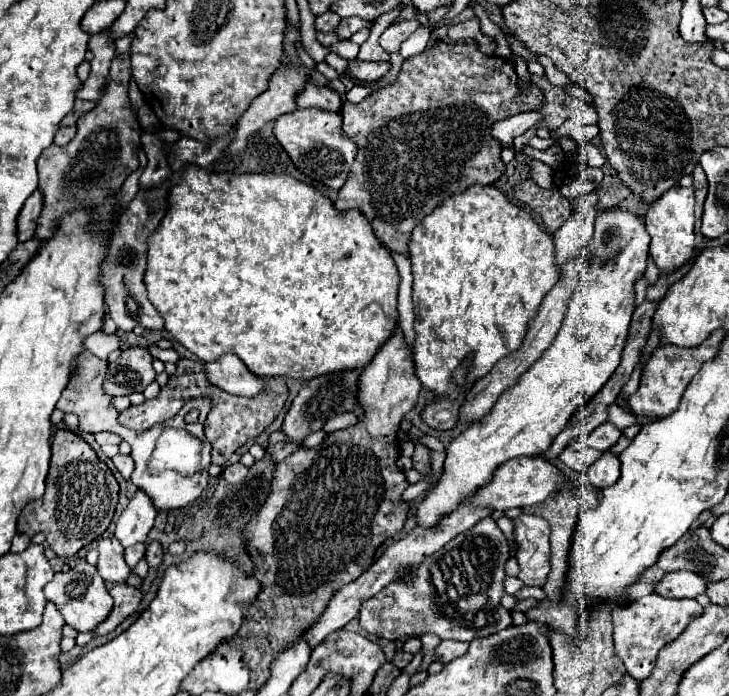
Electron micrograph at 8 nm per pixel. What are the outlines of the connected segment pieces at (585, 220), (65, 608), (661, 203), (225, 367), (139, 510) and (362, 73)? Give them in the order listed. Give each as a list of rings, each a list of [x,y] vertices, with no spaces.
[[[595,192],[579,198],[577,204],[579,204],[577,214],[573,214],[553,234],[555,236],[555,258],[557,258],[559,268],[565,264],[565,260],[577,256],[593,236],[593,222],[595,222],[595,216],[597,216],[597,212],[595,212],[595,206],[597,206]]]
[[[81,560],[69,572],[55,574],[53,580],[45,586],[45,596],[57,604],[57,610],[63,614],[65,622],[77,632],[93,632],[97,624],[101,624],[113,610],[113,598],[109,596],[105,580],[97,574],[97,568],[85,560]]]
[[[679,186],[679,188],[671,188],[669,192],[665,192],[647,210],[645,226],[647,226],[647,232],[651,236],[649,254],[653,256],[655,264],[659,266],[659,270],[675,270],[675,268],[679,268],[681,264],[685,264],[691,258],[693,244],[695,244],[693,206],[695,206],[693,188]]]
[[[225,354],[221,356],[221,360],[209,362],[205,366],[209,382],[229,394],[257,396],[259,392],[265,390],[263,378],[249,372],[249,368],[235,354]]]
[[[137,490],[137,494],[127,504],[123,514],[117,518],[117,524],[115,524],[117,540],[125,548],[139,544],[139,542],[145,542],[149,530],[155,524],[155,516],[157,516],[157,510],[151,504],[149,496],[141,490]]]
[[[349,60],[351,76],[357,80],[379,80],[389,72],[389,62],[363,62],[363,60]]]

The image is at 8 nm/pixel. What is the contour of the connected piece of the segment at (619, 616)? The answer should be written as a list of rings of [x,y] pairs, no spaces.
[[[649,594],[639,600],[633,600],[633,604],[627,604],[627,608],[613,608],[613,644],[615,654],[621,658],[621,662],[627,668],[627,674],[635,680],[643,680],[653,670],[653,662],[657,660],[657,652],[673,642],[687,624],[701,616],[703,608],[693,598],[663,598],[659,594]]]

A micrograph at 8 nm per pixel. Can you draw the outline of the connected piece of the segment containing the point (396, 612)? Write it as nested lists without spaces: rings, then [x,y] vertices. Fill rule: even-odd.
[[[485,518],[477,522],[467,536],[457,534],[449,544],[445,544],[441,550],[425,558],[417,568],[417,576],[413,578],[413,582],[395,580],[387,584],[377,596],[369,598],[359,612],[361,628],[367,630],[369,634],[375,634],[387,640],[397,640],[401,636],[421,636],[425,632],[433,632],[443,640],[461,640],[461,642],[471,642],[475,638],[483,638],[497,630],[503,630],[511,624],[511,612],[501,606],[503,580],[505,580],[503,566],[507,558],[509,558],[507,538],[497,528],[493,518]]]

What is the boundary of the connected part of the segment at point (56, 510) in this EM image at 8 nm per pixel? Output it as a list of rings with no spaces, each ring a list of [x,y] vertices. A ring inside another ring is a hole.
[[[57,430],[53,436],[53,458],[45,496],[23,508],[17,532],[27,536],[43,532],[47,544],[57,556],[73,556],[107,530],[115,514],[117,492],[119,484],[113,472],[97,458],[93,448],[75,432]]]

